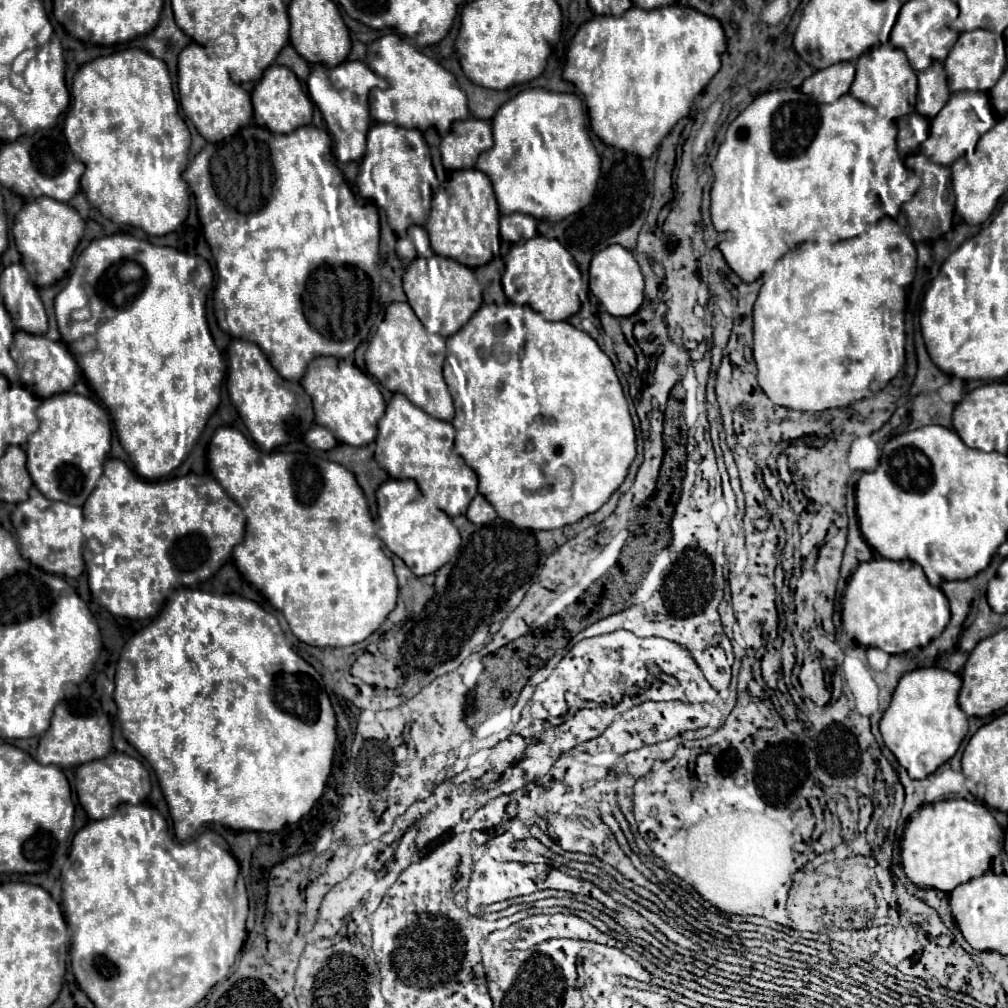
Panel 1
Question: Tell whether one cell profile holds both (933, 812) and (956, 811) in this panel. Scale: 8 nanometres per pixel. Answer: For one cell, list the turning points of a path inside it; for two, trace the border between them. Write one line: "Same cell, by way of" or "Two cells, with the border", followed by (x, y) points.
Same cell, by way of (942, 818)

